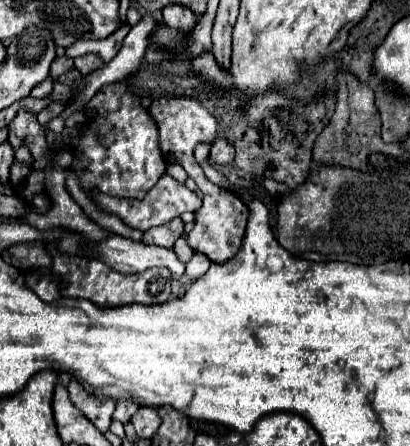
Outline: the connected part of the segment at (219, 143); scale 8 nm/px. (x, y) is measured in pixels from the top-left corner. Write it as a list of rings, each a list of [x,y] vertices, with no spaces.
[[[216,138],[210,148],[210,160],[216,164],[230,164],[234,160],[234,148],[228,144],[226,138]]]

